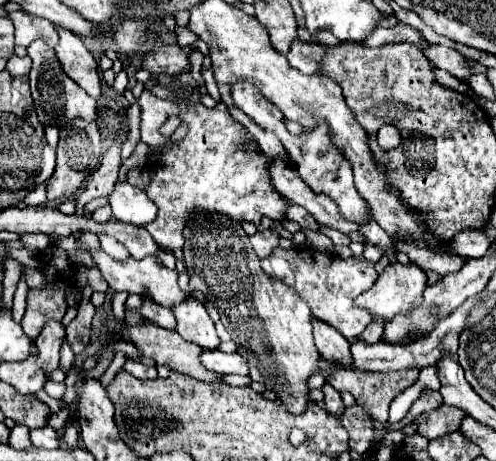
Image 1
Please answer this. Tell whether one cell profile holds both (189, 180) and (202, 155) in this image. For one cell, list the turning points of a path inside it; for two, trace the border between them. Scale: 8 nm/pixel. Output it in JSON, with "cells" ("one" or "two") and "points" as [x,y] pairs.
{"cells":"one","points":[[196,167]]}

